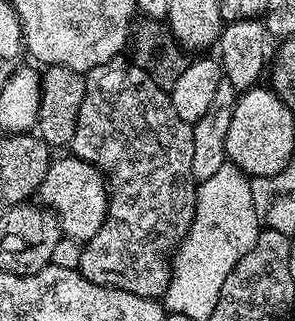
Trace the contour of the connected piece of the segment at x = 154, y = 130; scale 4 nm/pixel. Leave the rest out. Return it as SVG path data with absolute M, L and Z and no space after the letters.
M116 58L105 62L101 66L93 66L85 74L85 102L81 102L81 114L77 118L77 130L73 134L69 145L70 151L83 160L94 164L103 173L109 185L109 199L107 201L107 217L97 230L92 240L82 245L79 254L78 271L82 272L85 278L89 278L94 284L103 284L107 288L120 288L129 294L144 296L150 300L166 297L167 287L171 281L171 262L173 253L185 238L189 226L195 217L195 189L197 181L193 178L193 127L186 124L181 118L177 118L177 110L173 110L173 102L168 89L157 86L145 70L131 63L127 58Z

